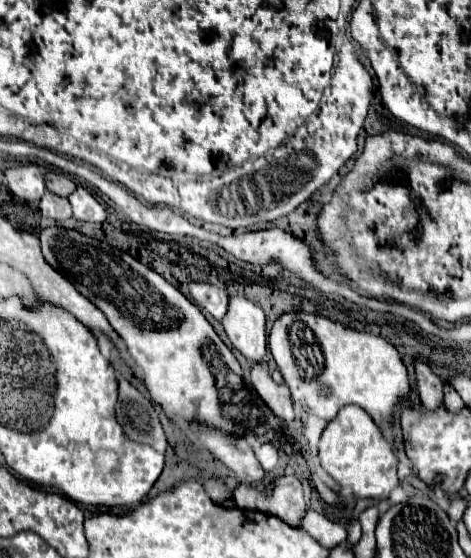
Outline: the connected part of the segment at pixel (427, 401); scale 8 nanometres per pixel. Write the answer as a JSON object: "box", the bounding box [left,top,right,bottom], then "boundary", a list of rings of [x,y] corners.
{"box":[414,359,444,409],"boundary":[[[422,359],[414,361],[414,373],[416,373],[416,387],[422,405],[428,409],[436,409],[444,399],[440,377],[434,375],[428,363],[424,363]]]}

